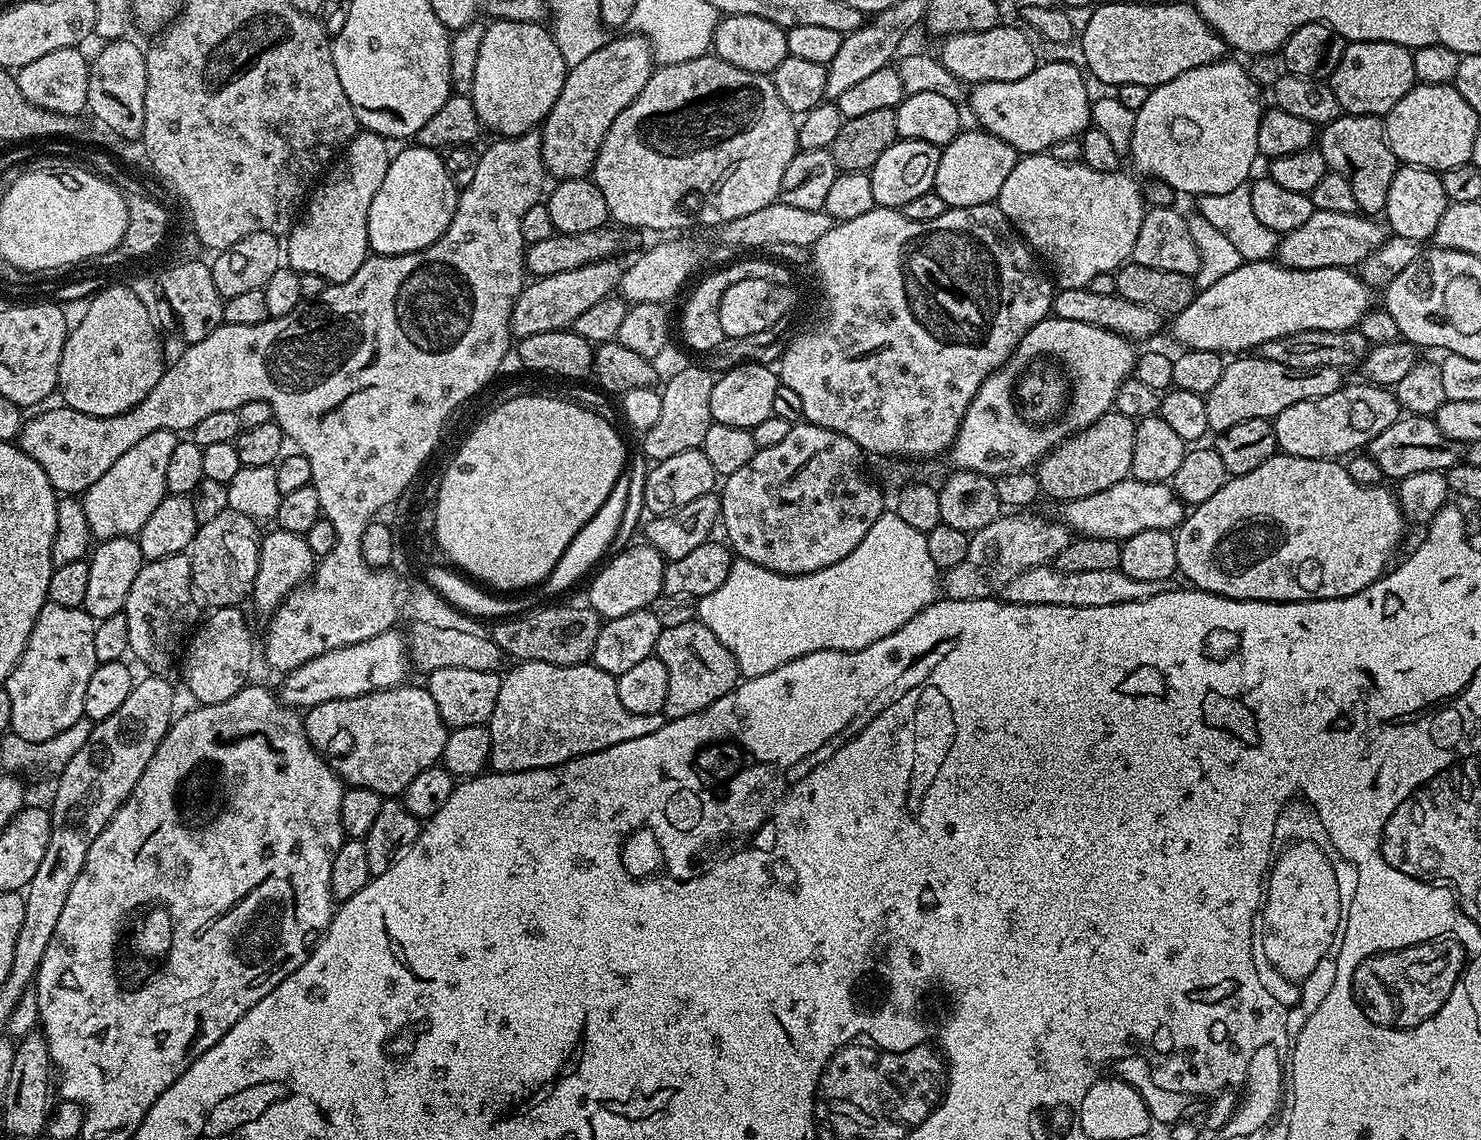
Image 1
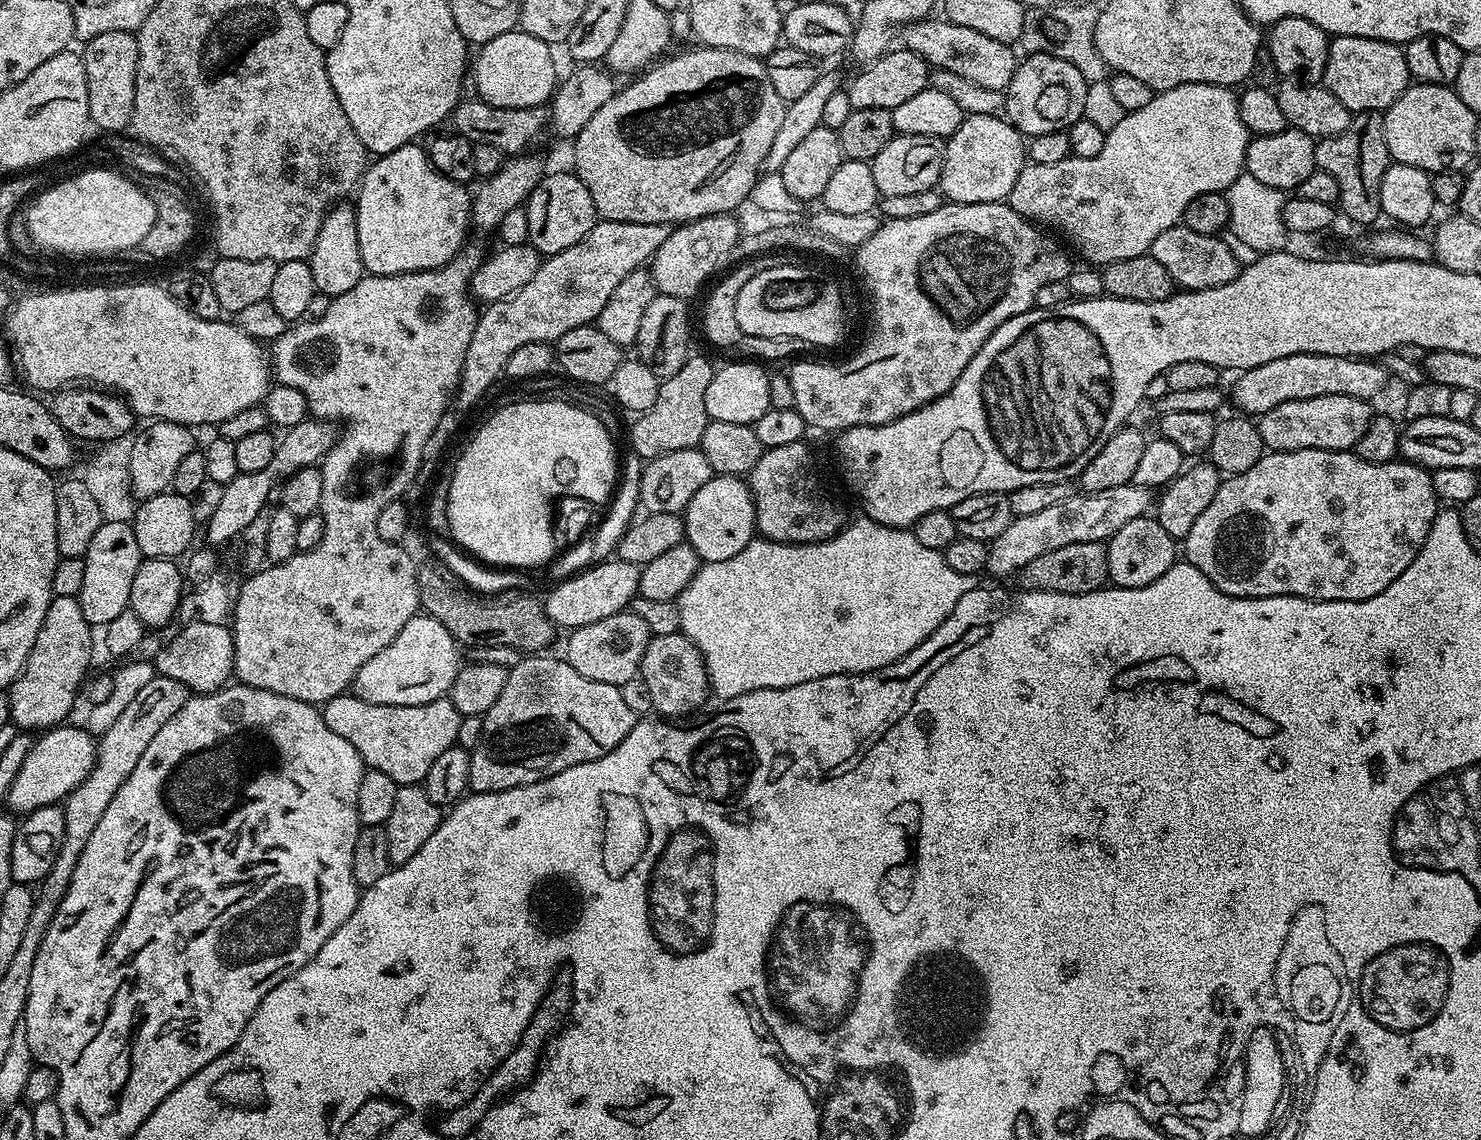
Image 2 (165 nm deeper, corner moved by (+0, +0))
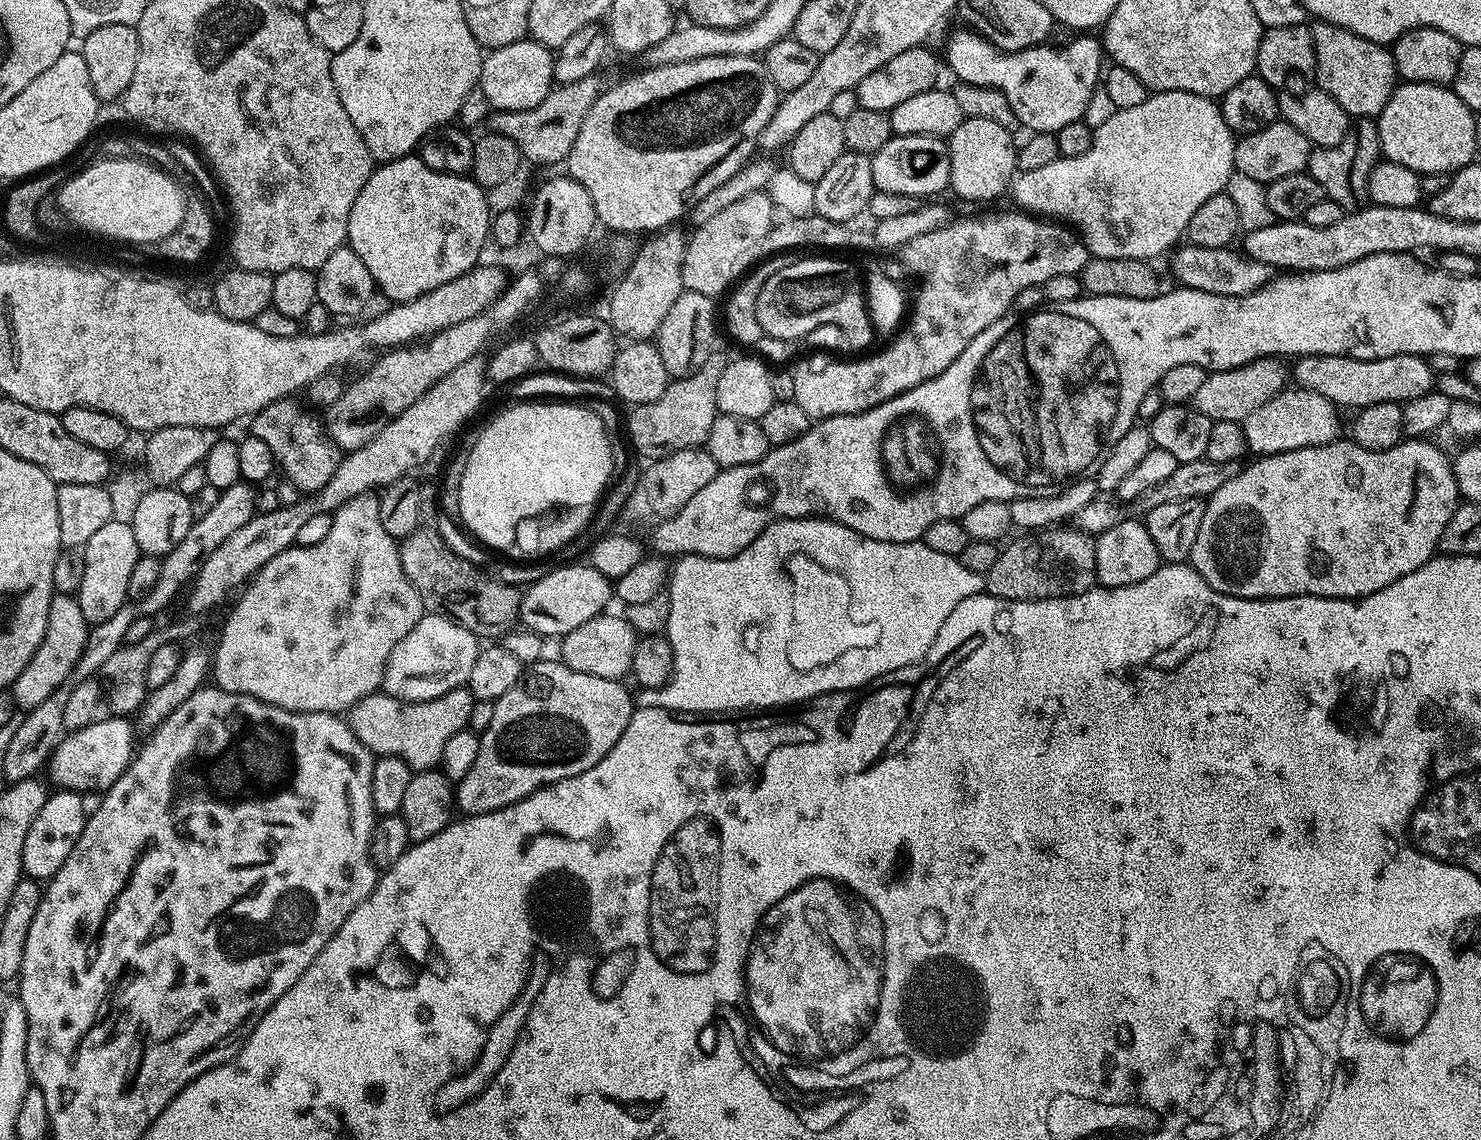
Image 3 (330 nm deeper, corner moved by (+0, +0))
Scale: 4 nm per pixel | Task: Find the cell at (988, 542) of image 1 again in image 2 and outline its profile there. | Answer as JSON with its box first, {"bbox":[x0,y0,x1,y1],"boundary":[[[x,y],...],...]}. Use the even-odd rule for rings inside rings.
{"bbox":[987,483,1154,576],"boundary":[[[1131,483],[1107,487],[1106,490],[1094,493],[1078,492],[1040,513],[1013,517],[1010,526],[989,543],[987,573],[994,576],[1014,576],[1034,558],[1051,550],[1077,542],[1107,541],[1122,526],[1126,526],[1127,522],[1145,515],[1153,502],[1154,494],[1151,489]]]}

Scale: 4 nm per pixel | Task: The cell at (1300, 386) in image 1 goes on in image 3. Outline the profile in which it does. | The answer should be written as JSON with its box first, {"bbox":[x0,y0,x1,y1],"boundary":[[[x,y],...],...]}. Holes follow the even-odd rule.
{"bbox":[1295,355,1434,410],"boundary":[[[1423,355],[1391,356],[1377,360],[1356,360],[1352,356],[1301,356],[1295,361],[1295,383],[1306,390],[1314,390],[1314,394],[1322,394],[1322,398],[1326,398],[1341,409],[1359,410],[1366,406],[1374,406],[1374,402],[1390,402],[1391,400],[1405,402],[1433,391],[1434,372],[1432,376],[1432,368],[1424,360],[1427,359]]]}

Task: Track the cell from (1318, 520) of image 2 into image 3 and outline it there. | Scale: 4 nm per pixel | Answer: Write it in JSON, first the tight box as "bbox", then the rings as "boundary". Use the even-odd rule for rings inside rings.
{"bbox":[1192,438,1462,600],"boundary":[[[1337,438],[1332,444],[1279,452],[1273,456],[1253,459],[1253,464],[1245,463],[1236,477],[1207,498],[1202,526],[1198,526],[1198,538],[1194,538],[1192,547],[1192,567],[1214,590],[1243,600],[1277,600],[1283,596],[1328,596],[1332,600],[1358,600],[1361,596],[1369,596],[1390,586],[1390,582],[1398,582],[1398,578],[1406,578],[1406,574],[1418,570],[1437,555],[1442,530],[1446,530],[1446,522],[1450,522],[1454,510],[1462,500],[1452,473],[1452,460],[1444,457],[1428,442],[1424,438],[1408,438],[1395,444],[1390,450],[1371,452],[1352,443],[1351,439]]]}

